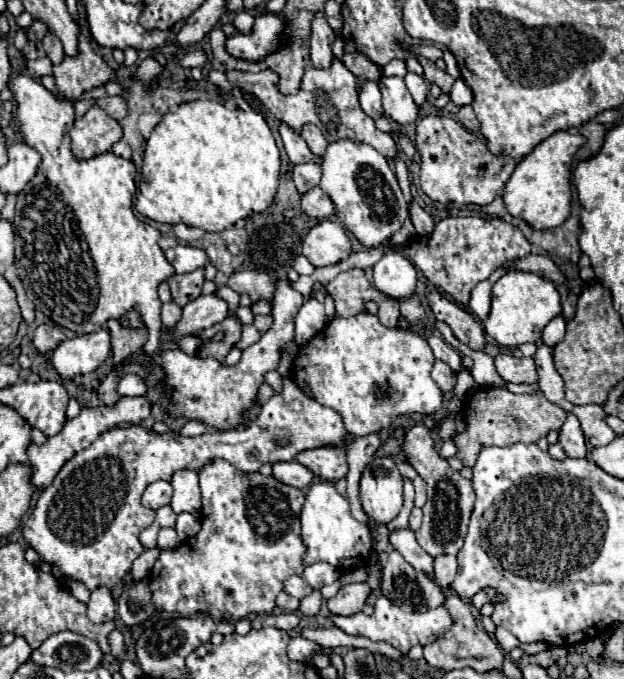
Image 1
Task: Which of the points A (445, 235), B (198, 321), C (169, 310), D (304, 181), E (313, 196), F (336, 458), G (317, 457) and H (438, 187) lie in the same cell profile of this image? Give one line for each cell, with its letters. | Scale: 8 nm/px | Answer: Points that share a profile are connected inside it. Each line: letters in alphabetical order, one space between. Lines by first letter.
A
B
C
D
E
F G
H

